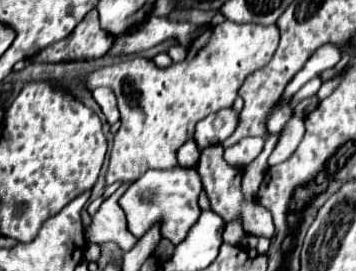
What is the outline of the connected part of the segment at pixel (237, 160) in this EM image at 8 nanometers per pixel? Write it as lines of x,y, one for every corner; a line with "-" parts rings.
243,138
243,140
239,140
237,144
225,148
225,160
227,160
231,166
245,168
253,158
259,156
263,144
265,144
263,138

